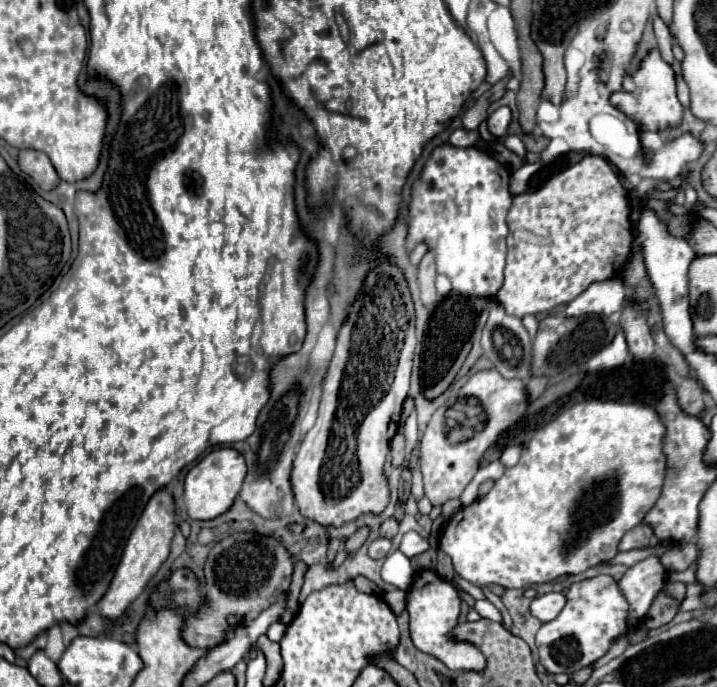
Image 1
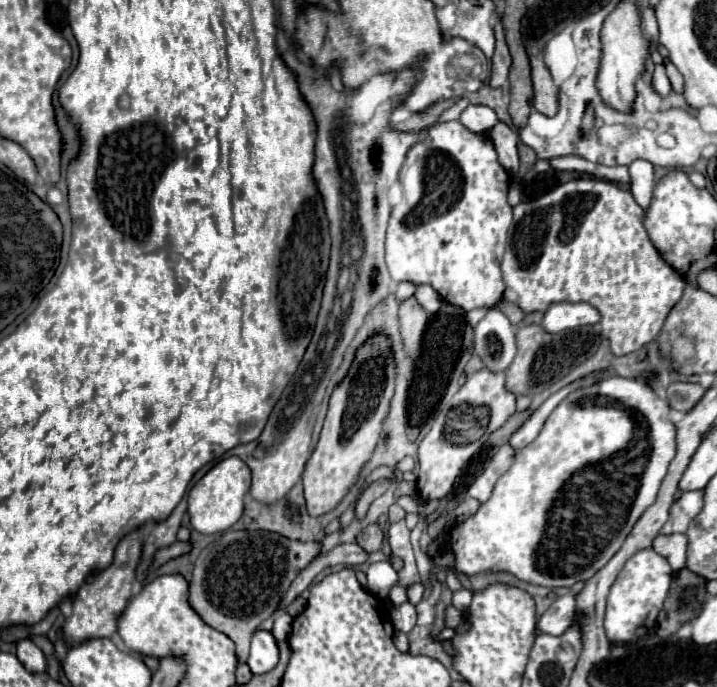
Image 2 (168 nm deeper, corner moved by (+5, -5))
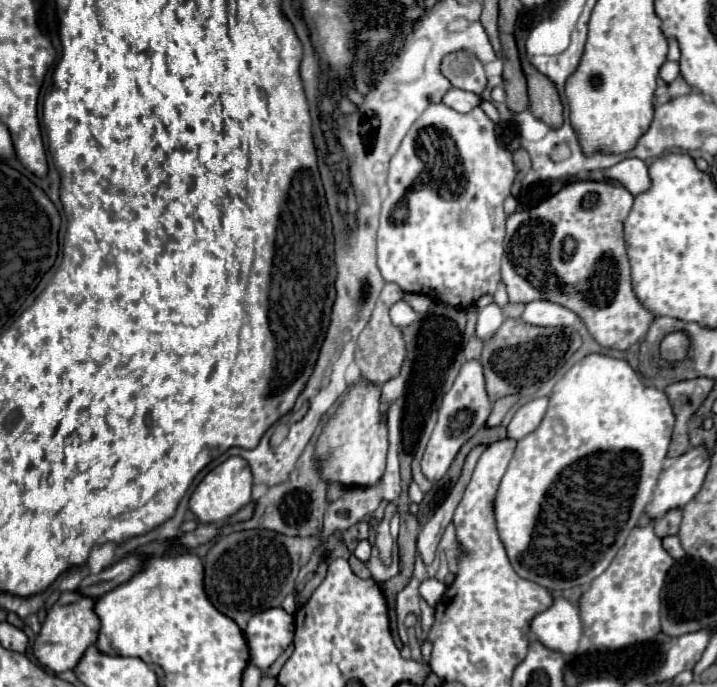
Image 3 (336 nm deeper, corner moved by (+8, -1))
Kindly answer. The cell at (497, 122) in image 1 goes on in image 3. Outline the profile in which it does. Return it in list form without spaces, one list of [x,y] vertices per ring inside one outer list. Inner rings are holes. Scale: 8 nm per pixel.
[[[450,89],[444,99],[442,99],[448,107],[460,111],[460,113],[468,113],[468,109],[474,109],[480,105],[480,97],[462,89]]]

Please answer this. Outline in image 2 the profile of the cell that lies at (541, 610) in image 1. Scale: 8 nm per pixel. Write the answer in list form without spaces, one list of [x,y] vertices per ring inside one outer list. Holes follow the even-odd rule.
[[[583,583],[575,585],[563,597],[557,597],[555,603],[541,615],[541,619],[537,623],[537,627],[539,627],[541,633],[563,635],[573,625],[573,617],[575,617],[575,595],[579,593],[581,587],[583,587]]]

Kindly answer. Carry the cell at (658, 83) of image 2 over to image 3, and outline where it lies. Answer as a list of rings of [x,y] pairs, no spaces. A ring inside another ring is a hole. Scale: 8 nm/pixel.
[[[666,61],[666,63],[660,67],[660,79],[662,79],[664,83],[672,83],[672,81],[678,77],[678,73],[680,73],[678,63]]]

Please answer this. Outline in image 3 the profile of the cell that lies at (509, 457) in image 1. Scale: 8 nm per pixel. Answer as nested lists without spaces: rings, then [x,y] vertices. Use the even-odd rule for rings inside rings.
[[[540,397],[540,399],[534,399],[534,401],[522,405],[508,425],[508,437],[518,441],[518,439],[526,437],[528,433],[532,433],[544,419],[546,407],[548,407],[548,397]]]

